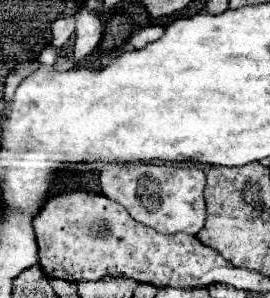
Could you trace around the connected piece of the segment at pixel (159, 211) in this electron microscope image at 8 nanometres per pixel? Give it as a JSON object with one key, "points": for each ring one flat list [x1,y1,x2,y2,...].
{"points":[[104,164,100,172,102,192,122,204,134,220,156,232,186,232,196,236,206,220,206,176,192,164]]}

